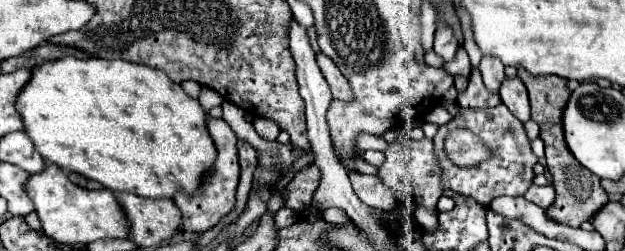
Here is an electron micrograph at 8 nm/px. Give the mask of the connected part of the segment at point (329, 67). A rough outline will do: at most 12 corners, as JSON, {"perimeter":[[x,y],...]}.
{"perimeter":[[318,53],[320,71],[332,89],[334,99],[352,99],[346,77],[332,59]]}

